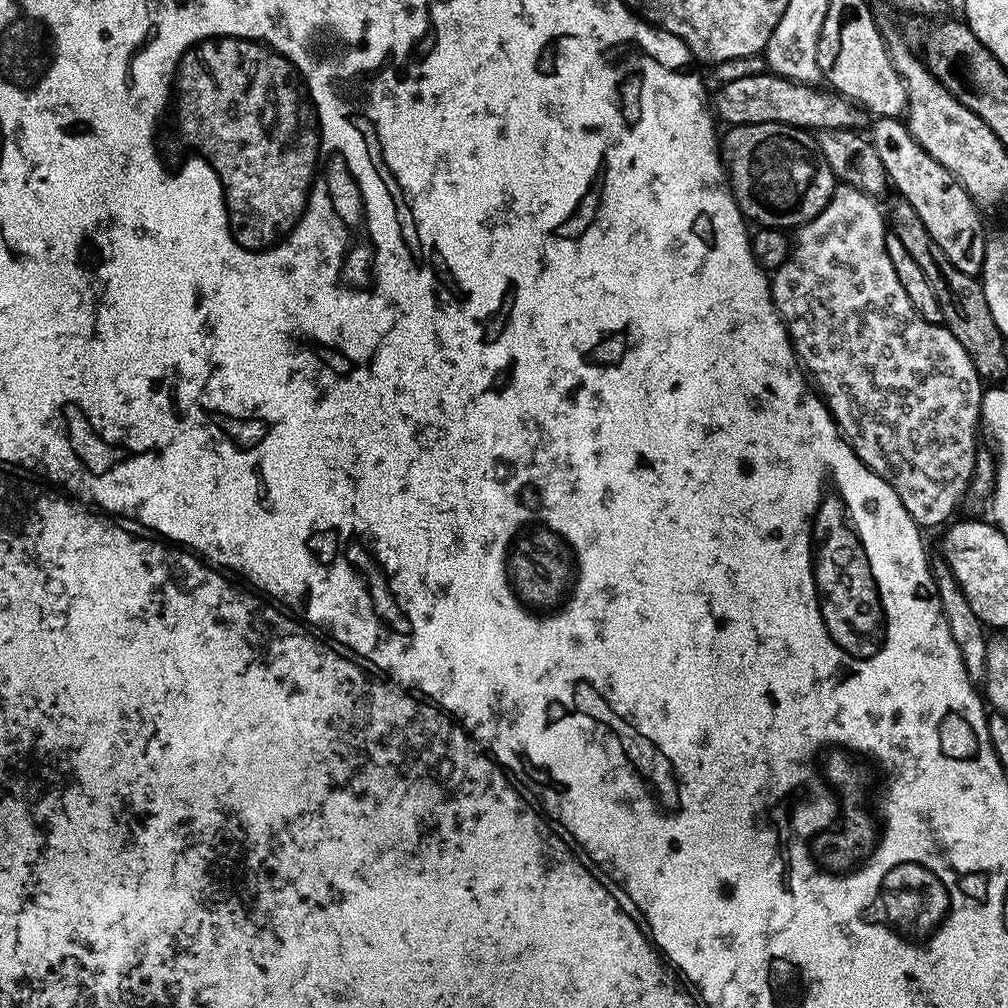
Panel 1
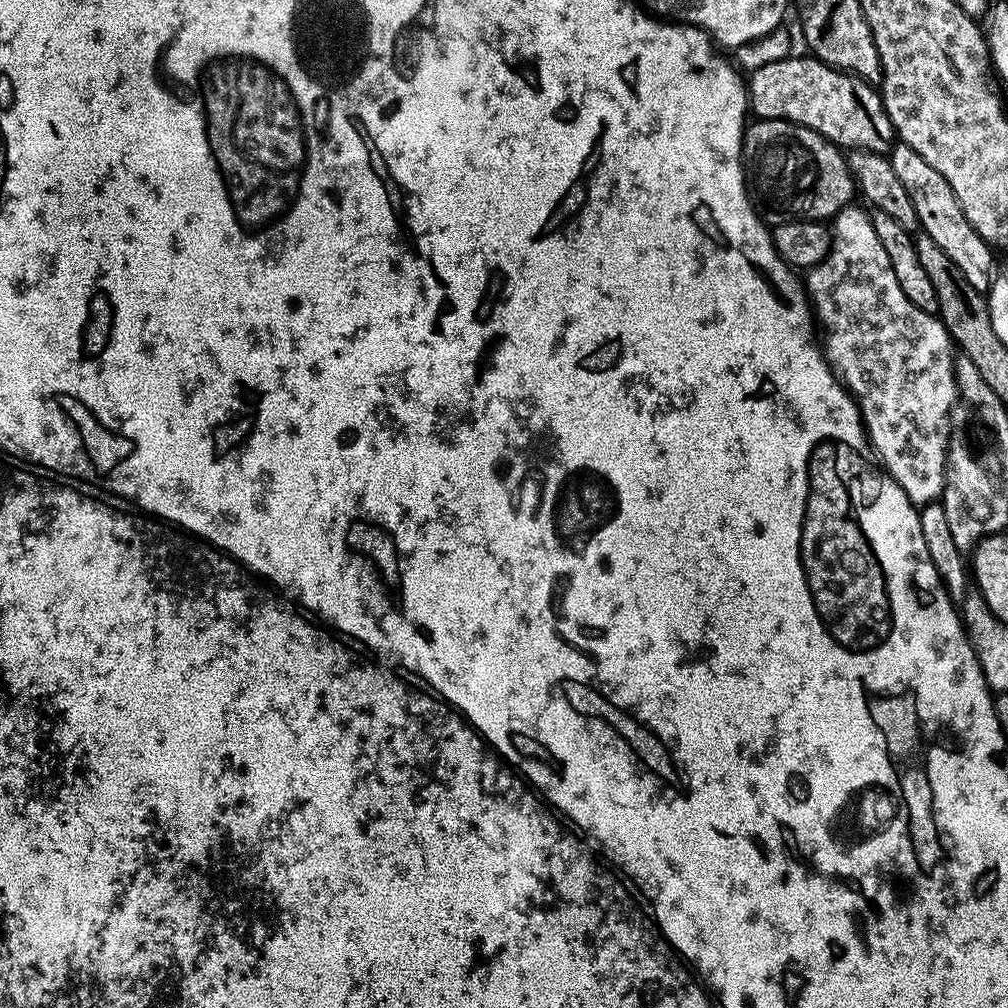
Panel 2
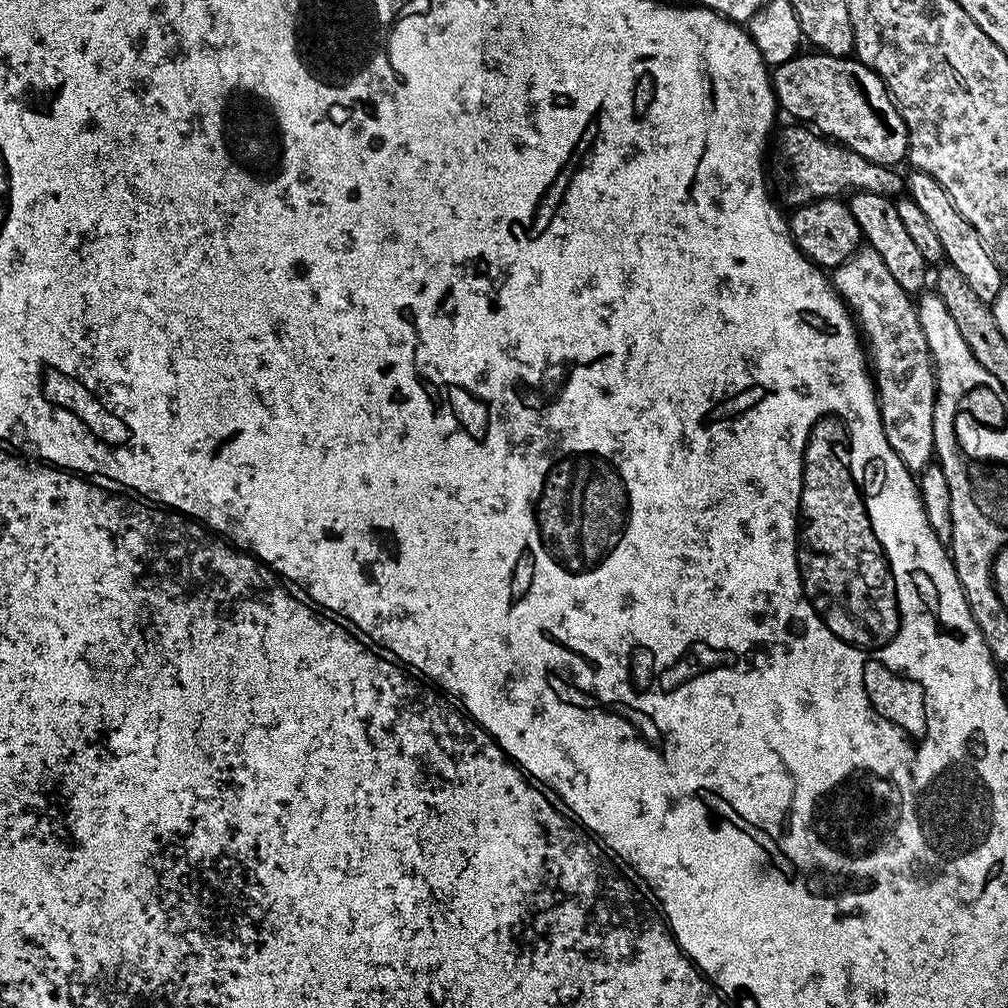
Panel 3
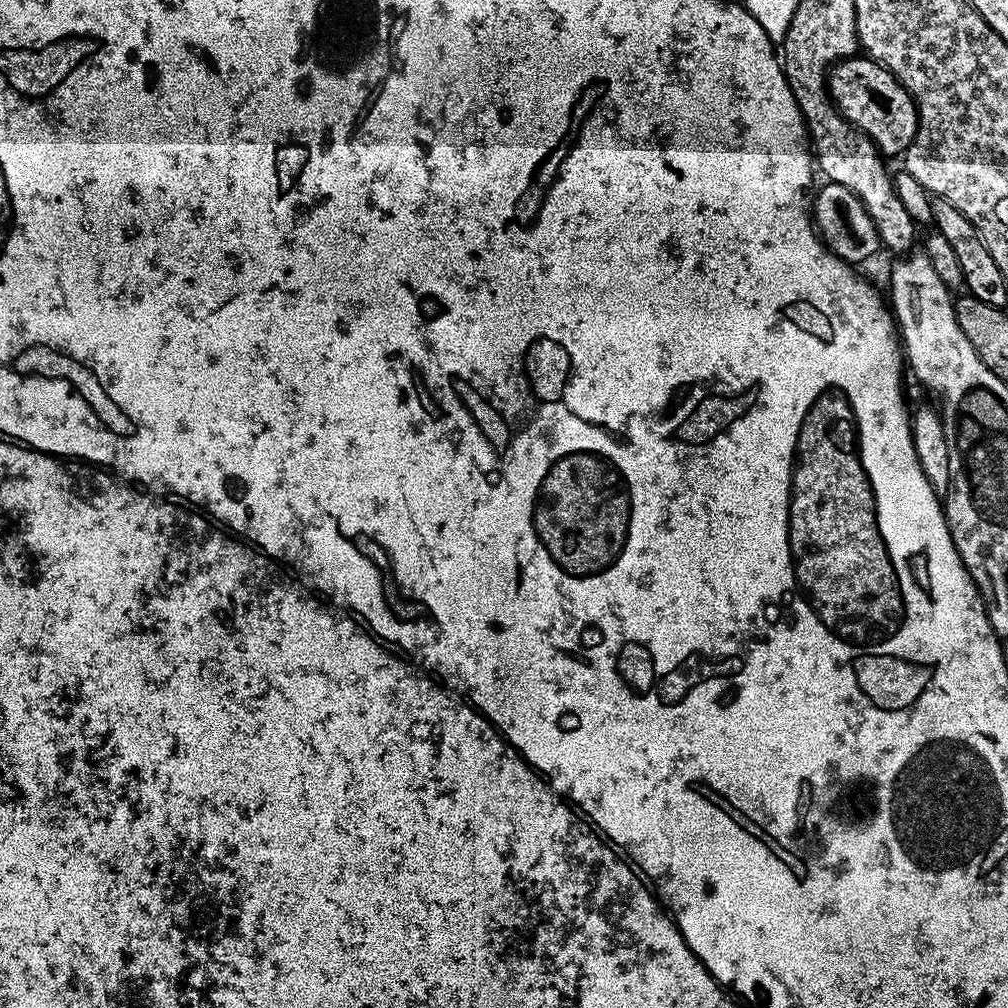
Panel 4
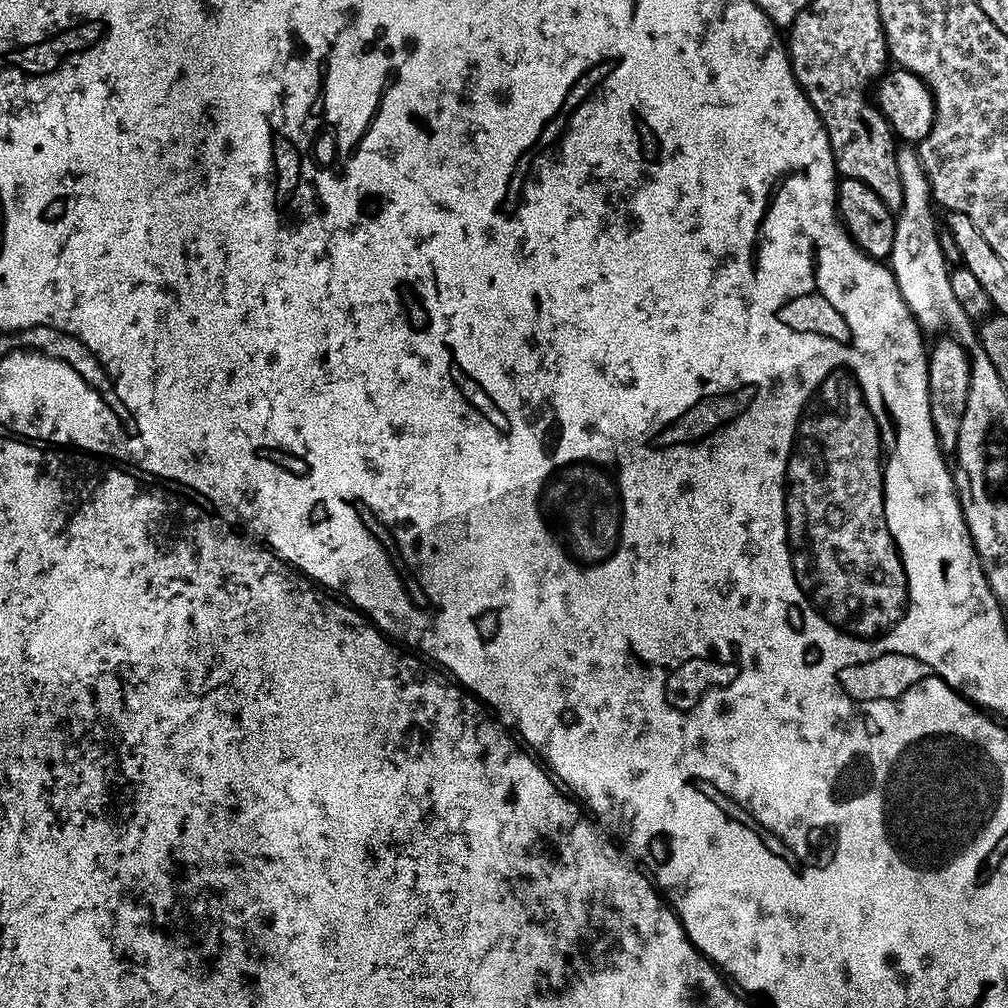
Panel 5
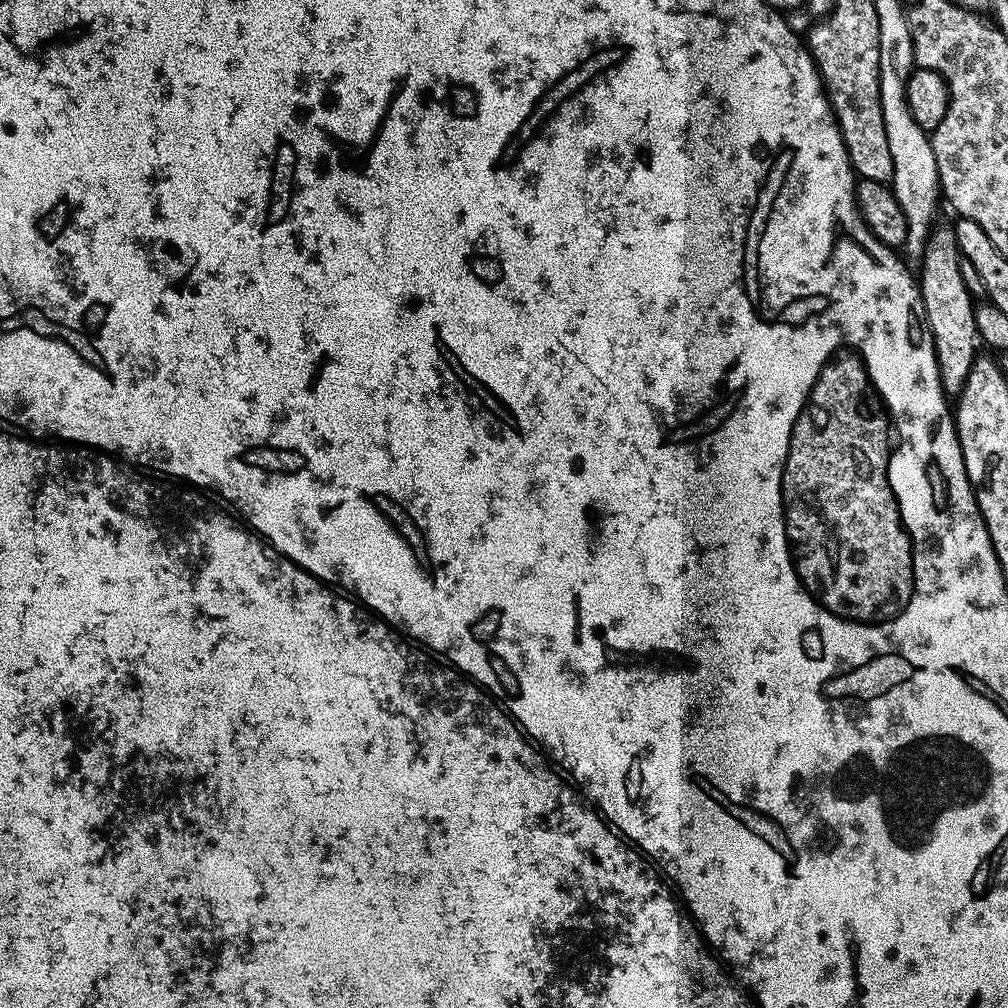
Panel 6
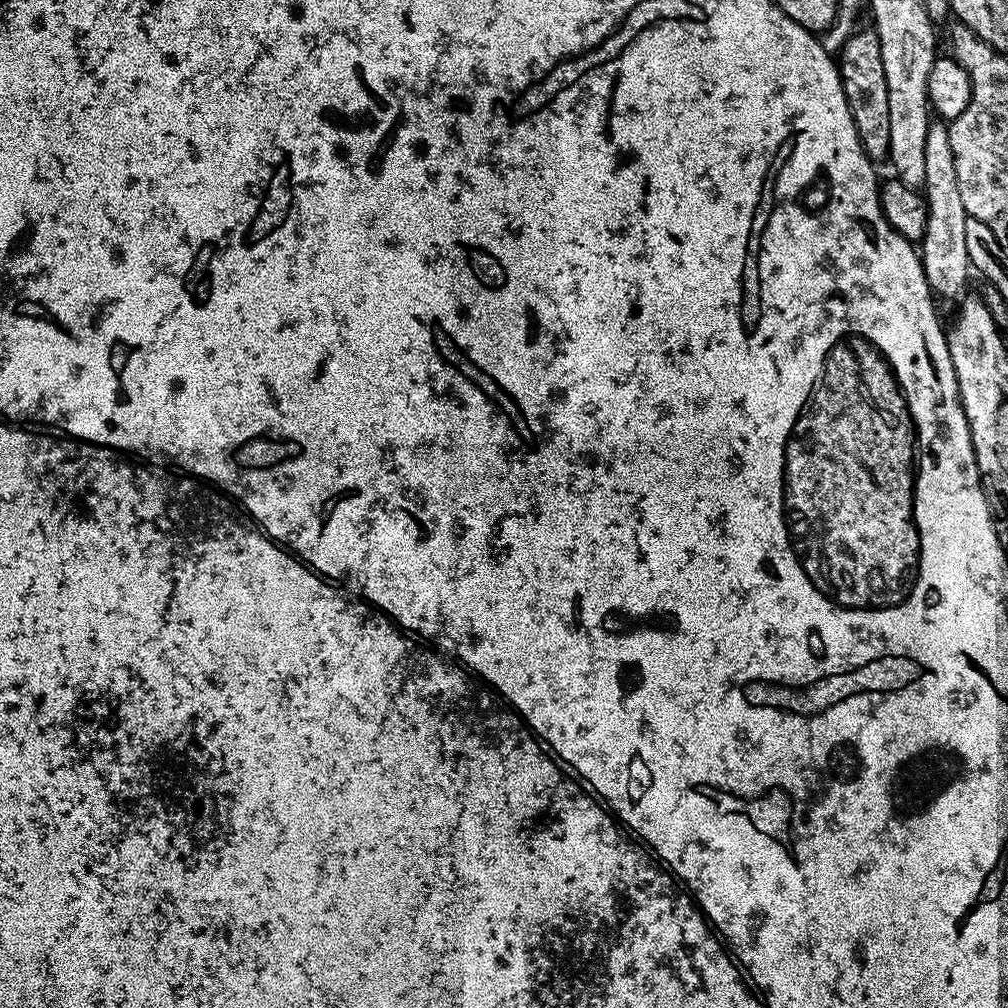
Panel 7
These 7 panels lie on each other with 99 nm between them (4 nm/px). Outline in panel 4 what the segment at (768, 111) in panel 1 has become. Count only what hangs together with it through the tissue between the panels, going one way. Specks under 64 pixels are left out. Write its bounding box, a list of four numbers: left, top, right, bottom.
[828,58,920,157]

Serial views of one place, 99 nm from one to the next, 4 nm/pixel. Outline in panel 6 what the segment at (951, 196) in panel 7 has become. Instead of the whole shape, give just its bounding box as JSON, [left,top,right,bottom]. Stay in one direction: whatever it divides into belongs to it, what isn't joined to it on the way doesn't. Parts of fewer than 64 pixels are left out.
[918,227,982,398]

